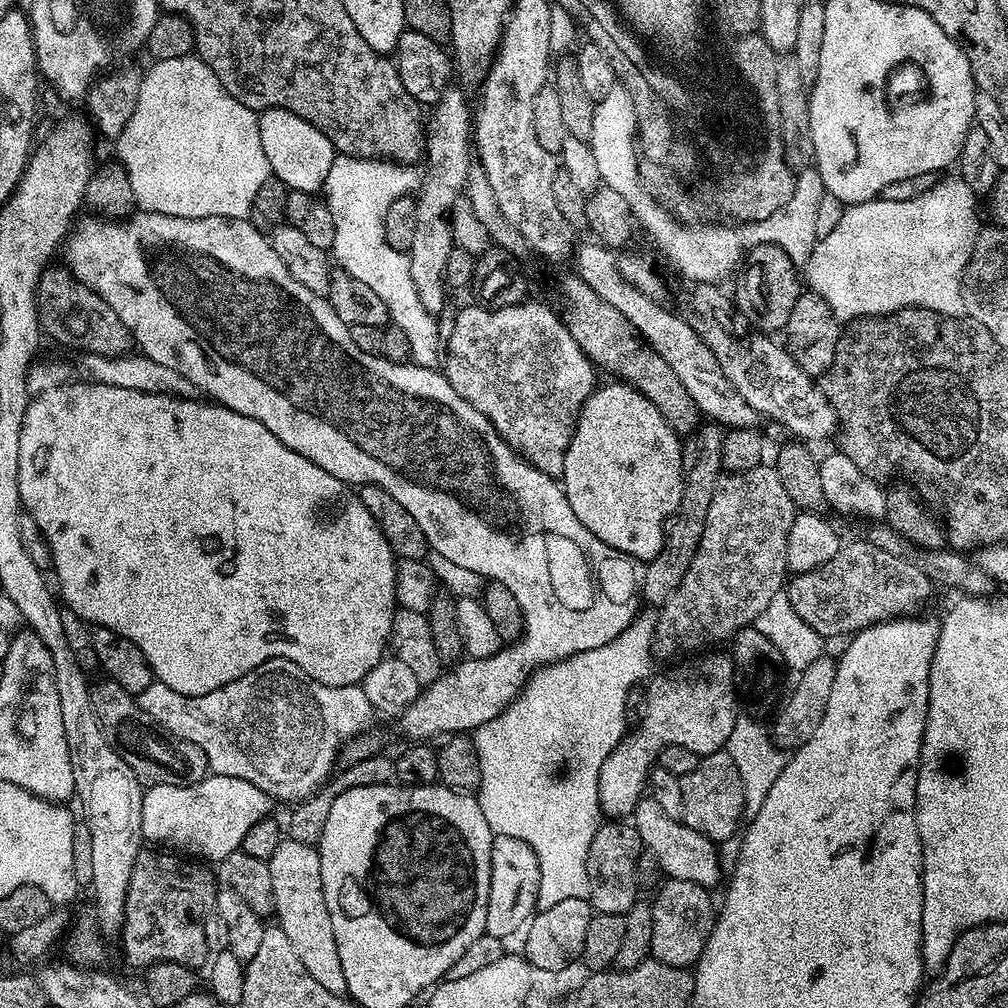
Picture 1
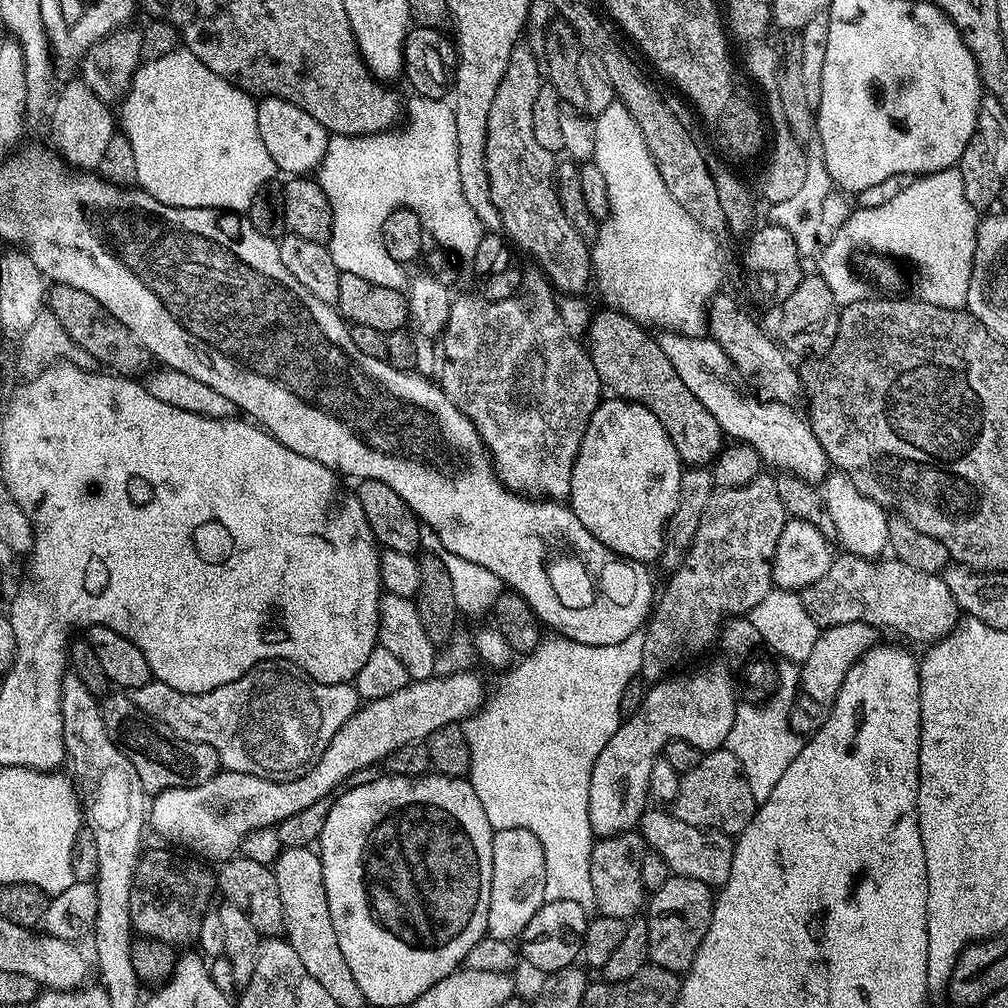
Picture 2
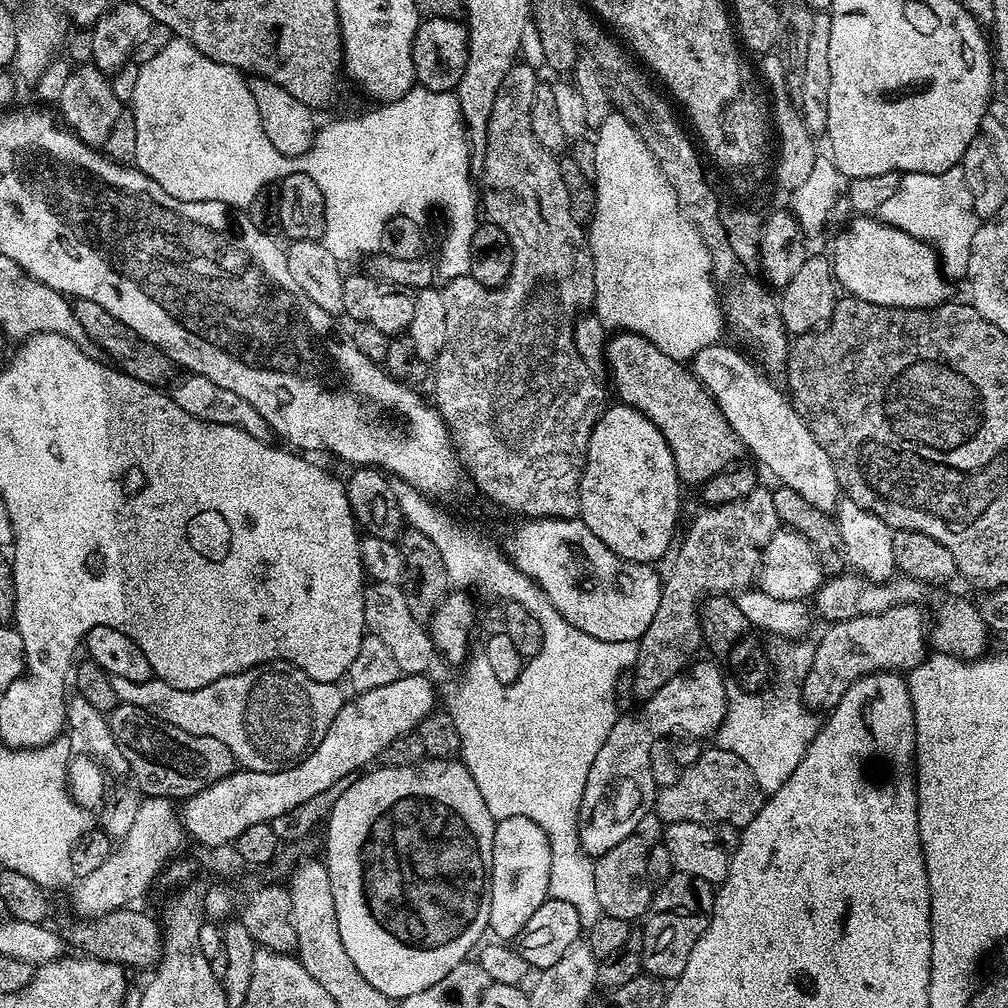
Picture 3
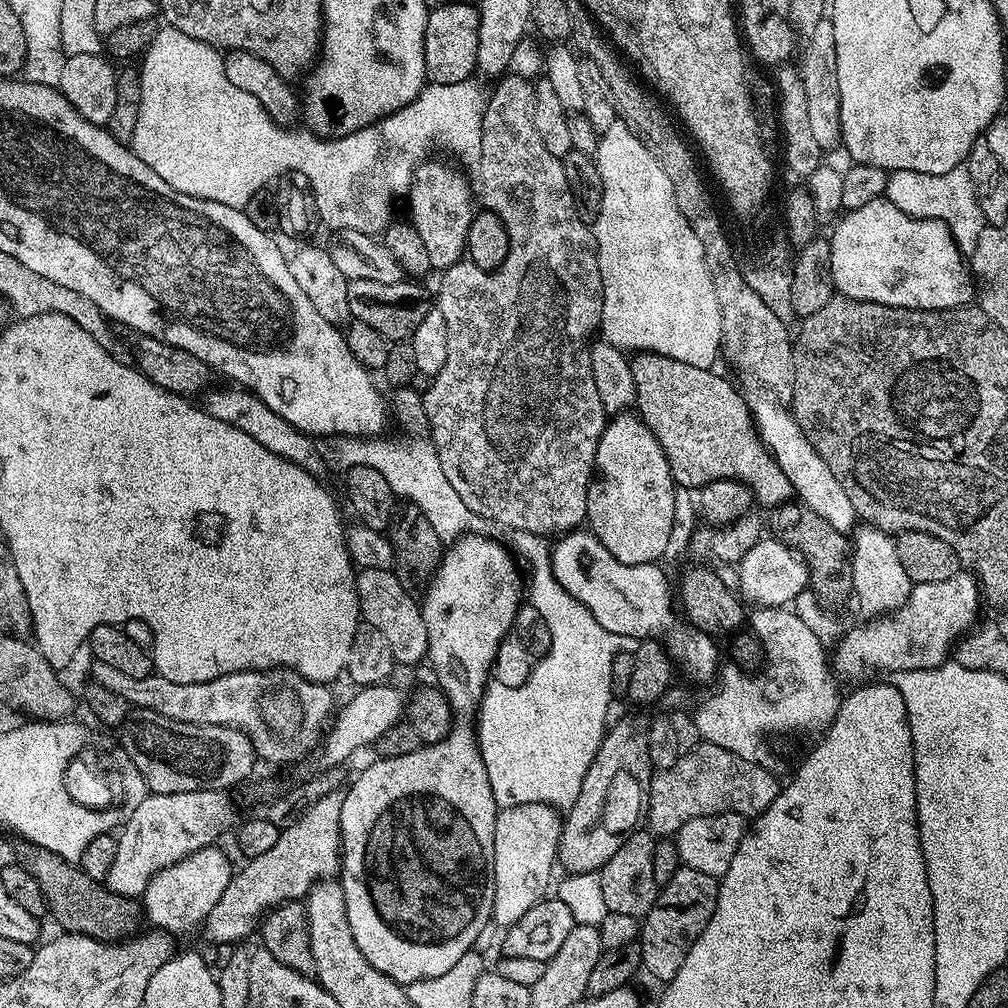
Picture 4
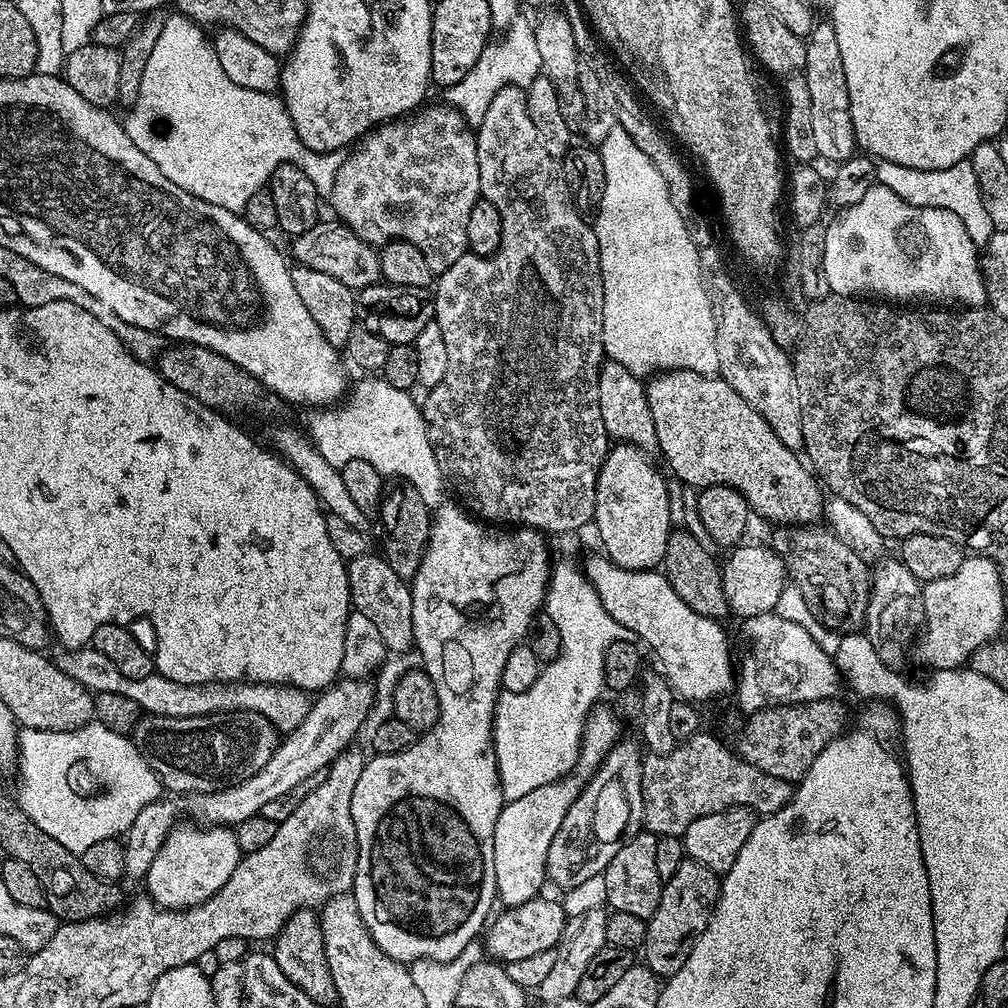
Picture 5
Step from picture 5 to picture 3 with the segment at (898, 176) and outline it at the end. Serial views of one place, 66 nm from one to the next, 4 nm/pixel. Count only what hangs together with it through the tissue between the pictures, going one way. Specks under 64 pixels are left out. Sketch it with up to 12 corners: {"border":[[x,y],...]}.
{"border":[[959,166],[901,175],[883,223],[967,277],[978,217]]}

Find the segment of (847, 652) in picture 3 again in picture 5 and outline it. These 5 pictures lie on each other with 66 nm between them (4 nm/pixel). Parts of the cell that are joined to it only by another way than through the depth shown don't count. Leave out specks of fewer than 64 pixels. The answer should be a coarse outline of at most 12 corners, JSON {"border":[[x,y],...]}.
{"border":[[969,555],[923,585],[920,660],[967,665],[1001,634],[1005,581]]}

